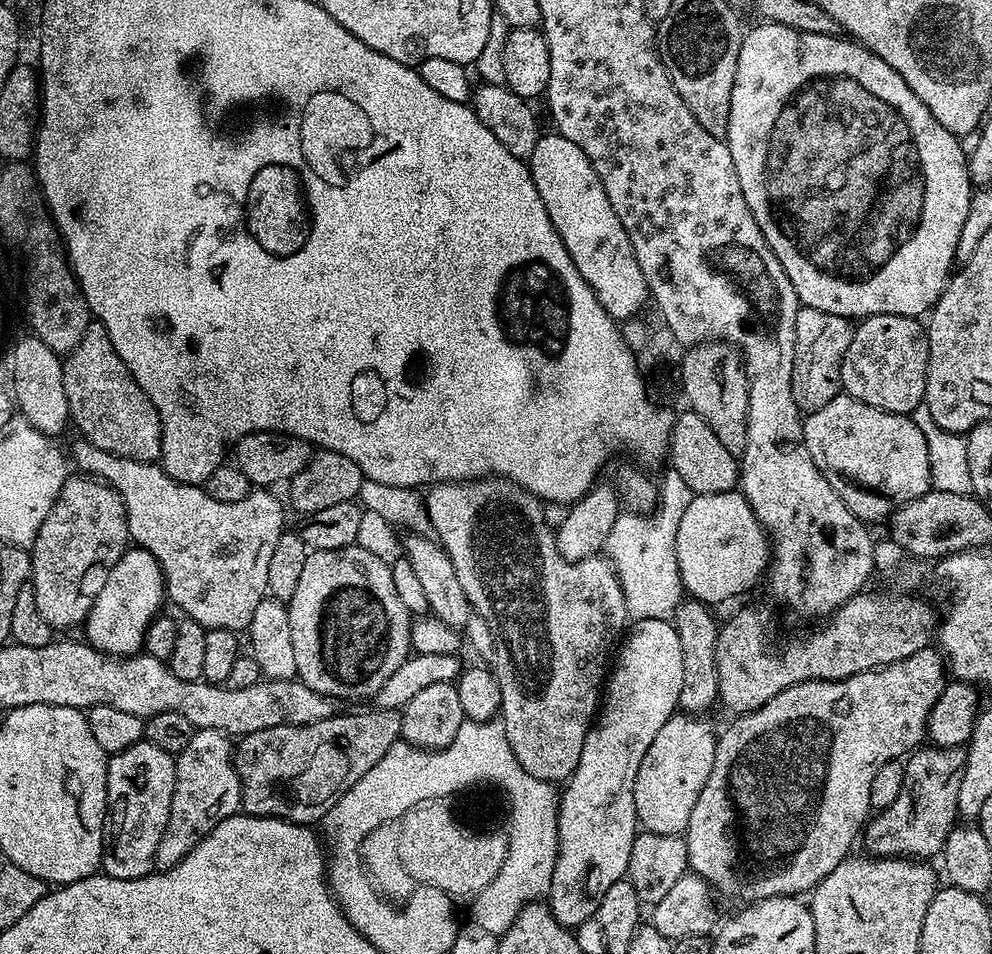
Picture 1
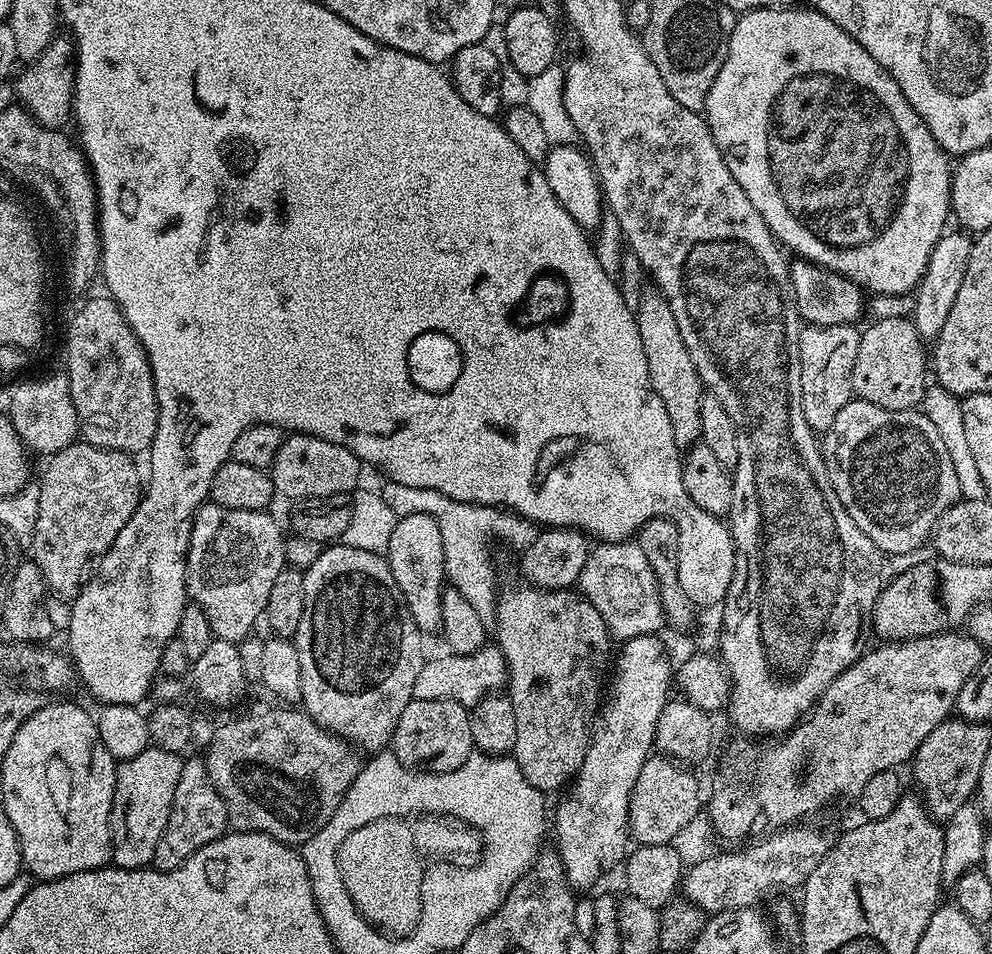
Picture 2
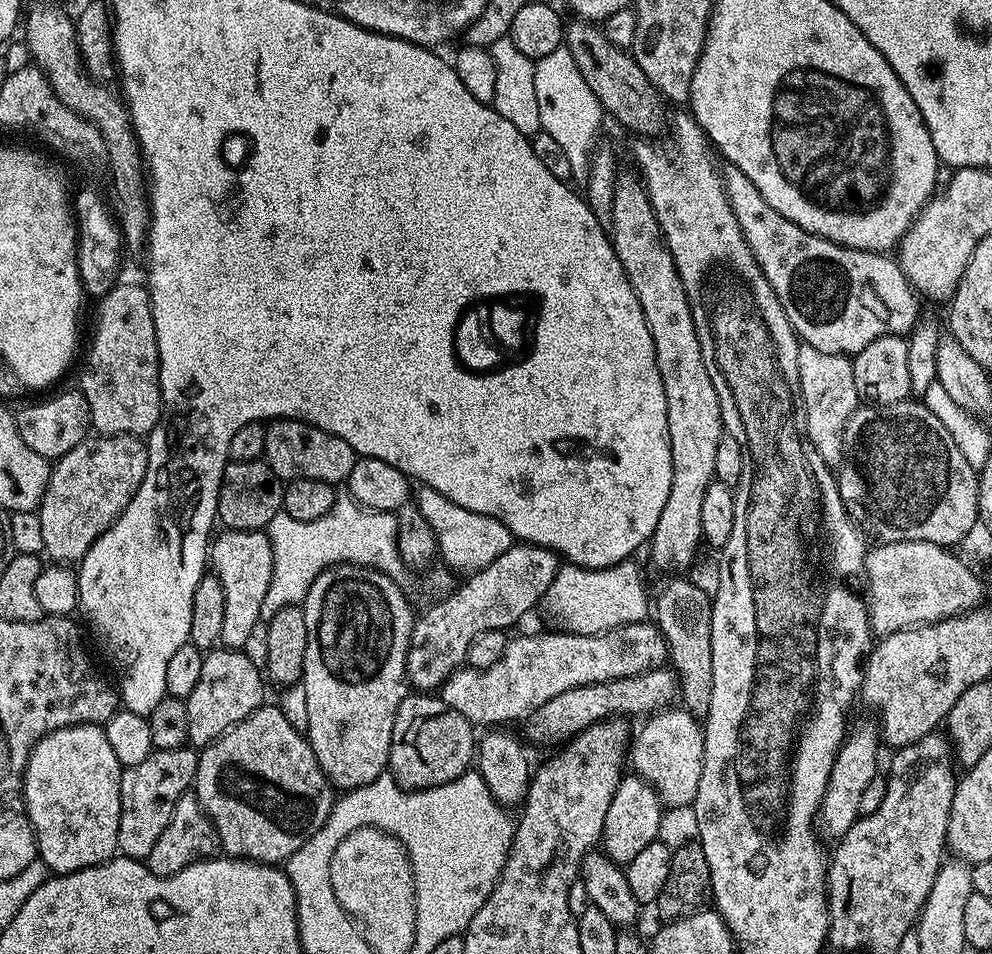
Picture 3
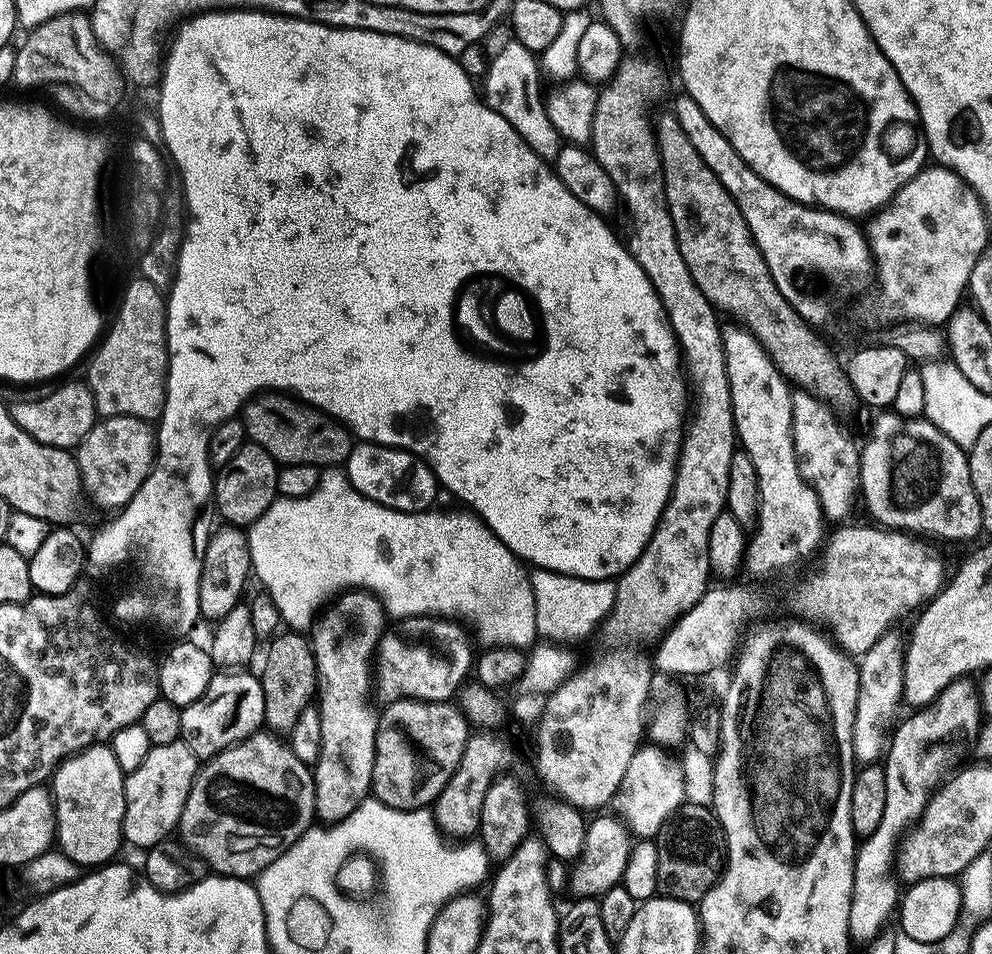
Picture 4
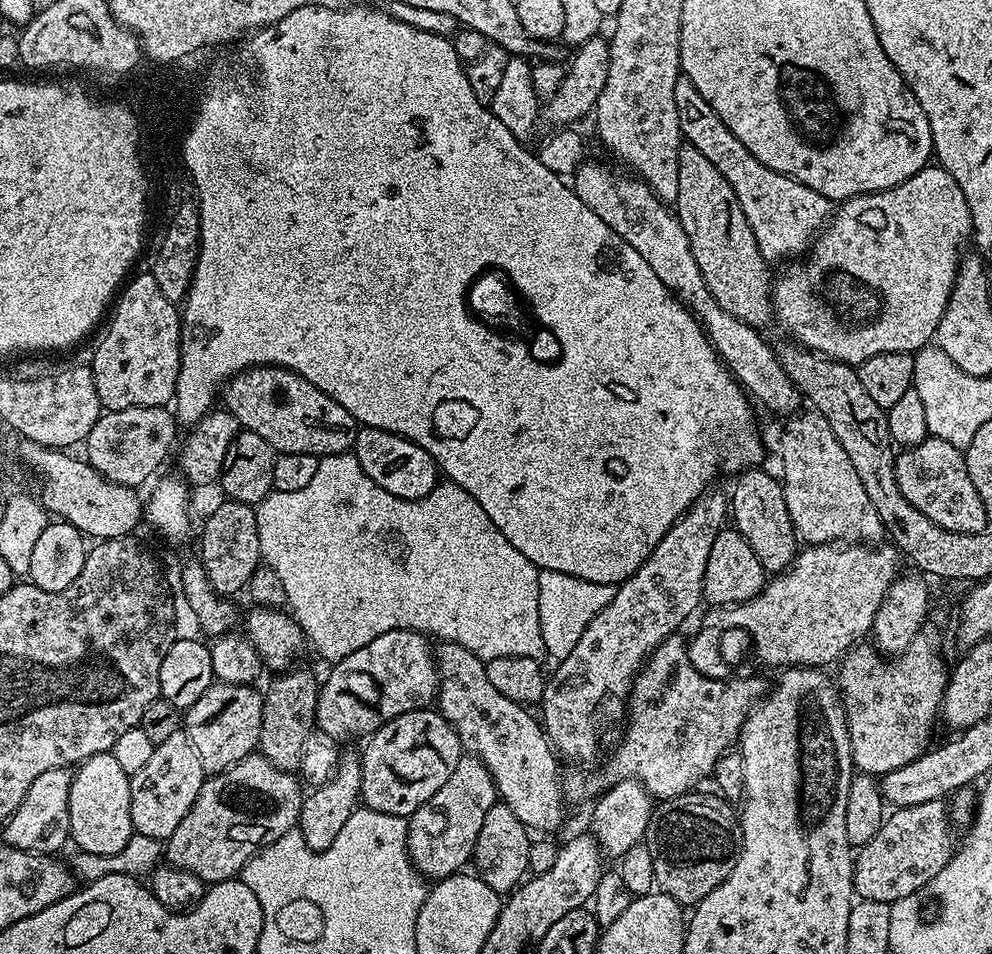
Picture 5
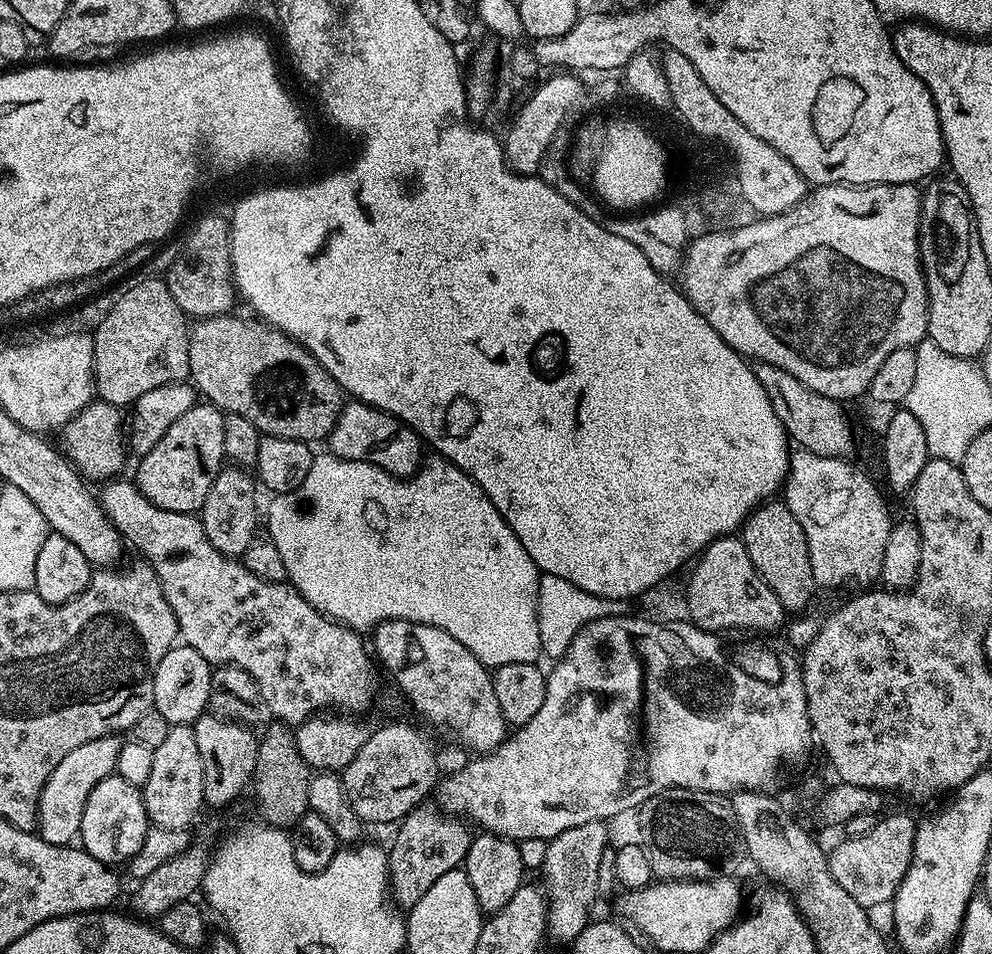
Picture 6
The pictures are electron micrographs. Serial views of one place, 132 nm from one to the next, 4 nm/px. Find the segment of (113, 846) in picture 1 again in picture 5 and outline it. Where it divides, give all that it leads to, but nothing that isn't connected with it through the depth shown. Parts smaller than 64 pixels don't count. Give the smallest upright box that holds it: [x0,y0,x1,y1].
[130,730,205,841]

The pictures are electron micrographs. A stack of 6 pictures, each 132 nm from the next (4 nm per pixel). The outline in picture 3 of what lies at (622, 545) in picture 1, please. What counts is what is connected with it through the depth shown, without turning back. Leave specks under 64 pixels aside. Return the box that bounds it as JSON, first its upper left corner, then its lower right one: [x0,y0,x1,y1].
[542,559,650,636]

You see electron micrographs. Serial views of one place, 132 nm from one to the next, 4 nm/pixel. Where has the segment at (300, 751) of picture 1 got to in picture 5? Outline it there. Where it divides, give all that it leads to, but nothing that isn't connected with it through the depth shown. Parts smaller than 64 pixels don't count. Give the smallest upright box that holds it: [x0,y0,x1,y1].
[167,754,305,886]

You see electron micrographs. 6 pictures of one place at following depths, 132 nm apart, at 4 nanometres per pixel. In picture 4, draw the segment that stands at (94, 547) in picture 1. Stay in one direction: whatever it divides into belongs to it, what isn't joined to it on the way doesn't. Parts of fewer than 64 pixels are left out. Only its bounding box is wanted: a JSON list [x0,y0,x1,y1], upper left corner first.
[75,416,156,510]

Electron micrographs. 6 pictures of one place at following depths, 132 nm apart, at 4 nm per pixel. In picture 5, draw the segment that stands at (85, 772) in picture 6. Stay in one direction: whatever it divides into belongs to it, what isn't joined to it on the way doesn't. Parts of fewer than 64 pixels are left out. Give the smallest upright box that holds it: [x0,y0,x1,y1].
[2,768,73,854]

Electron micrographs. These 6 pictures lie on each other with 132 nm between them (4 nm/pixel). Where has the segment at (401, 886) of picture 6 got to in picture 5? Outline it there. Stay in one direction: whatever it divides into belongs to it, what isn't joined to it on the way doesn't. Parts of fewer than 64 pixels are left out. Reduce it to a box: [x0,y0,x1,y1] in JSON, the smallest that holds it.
[407,754,498,881]

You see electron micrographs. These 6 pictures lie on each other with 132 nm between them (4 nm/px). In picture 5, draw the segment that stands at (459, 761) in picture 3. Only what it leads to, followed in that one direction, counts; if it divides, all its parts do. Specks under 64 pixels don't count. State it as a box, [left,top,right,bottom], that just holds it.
[359,707,462,817]

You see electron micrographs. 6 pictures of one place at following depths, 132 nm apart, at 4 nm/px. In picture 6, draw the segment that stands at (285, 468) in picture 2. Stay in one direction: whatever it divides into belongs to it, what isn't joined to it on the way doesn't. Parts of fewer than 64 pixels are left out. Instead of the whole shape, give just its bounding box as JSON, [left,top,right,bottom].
[188,314,342,441]

